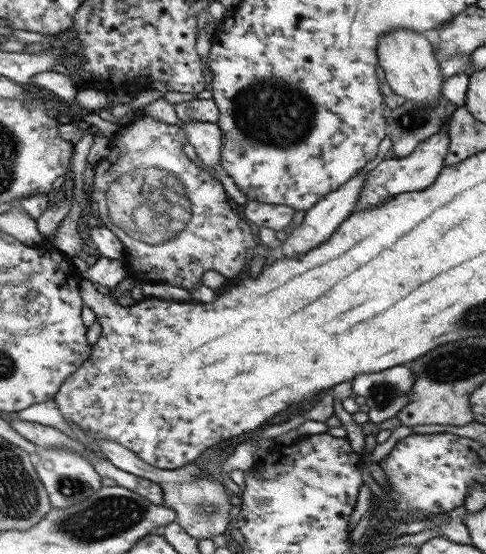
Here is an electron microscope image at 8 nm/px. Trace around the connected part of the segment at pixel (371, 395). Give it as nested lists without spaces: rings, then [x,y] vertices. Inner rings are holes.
[[[400,364],[379,372],[358,373],[351,382],[355,397],[369,407],[367,413],[369,423],[380,424],[382,421],[397,417],[398,412],[412,400],[410,399],[410,394],[412,394],[410,388],[414,385],[414,380],[416,379],[412,375],[412,369],[408,365]]]

